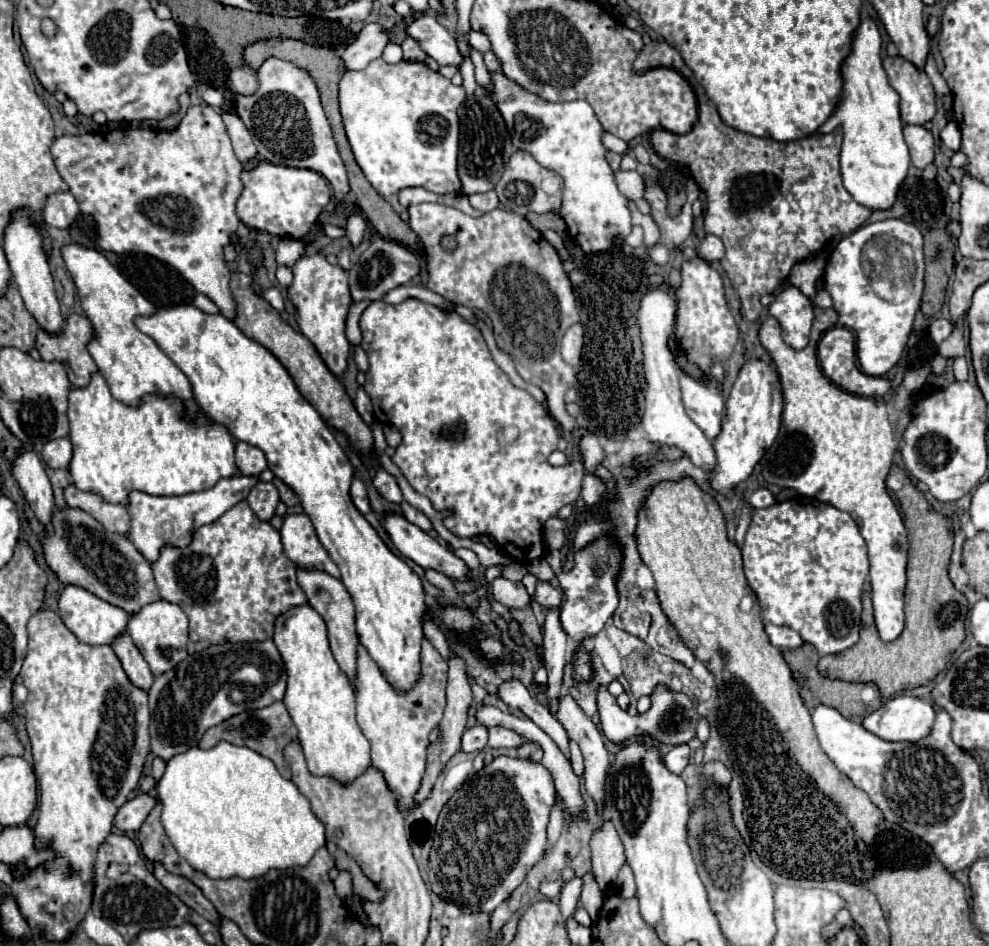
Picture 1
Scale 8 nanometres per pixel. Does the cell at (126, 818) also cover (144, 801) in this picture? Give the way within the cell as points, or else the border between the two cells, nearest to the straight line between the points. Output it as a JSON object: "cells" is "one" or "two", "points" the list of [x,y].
{"cells":"one","points":[[139,814]]}

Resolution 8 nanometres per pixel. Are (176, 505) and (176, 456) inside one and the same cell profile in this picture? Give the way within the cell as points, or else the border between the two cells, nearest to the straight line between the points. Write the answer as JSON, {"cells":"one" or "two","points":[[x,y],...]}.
{"cells":"two","points":[[127,507],[130,492],[133,491],[145,492],[152,496],[183,496],[184,494],[209,490],[219,481],[238,474]]}

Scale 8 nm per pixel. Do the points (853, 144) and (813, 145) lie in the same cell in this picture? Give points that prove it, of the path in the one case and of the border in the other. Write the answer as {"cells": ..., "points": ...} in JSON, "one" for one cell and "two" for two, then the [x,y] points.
{"cells":"two","points":[[817,133],[819,135],[826,135],[832,133],[833,129],[842,127],[843,144],[840,161],[844,188],[860,206],[873,211]]}

